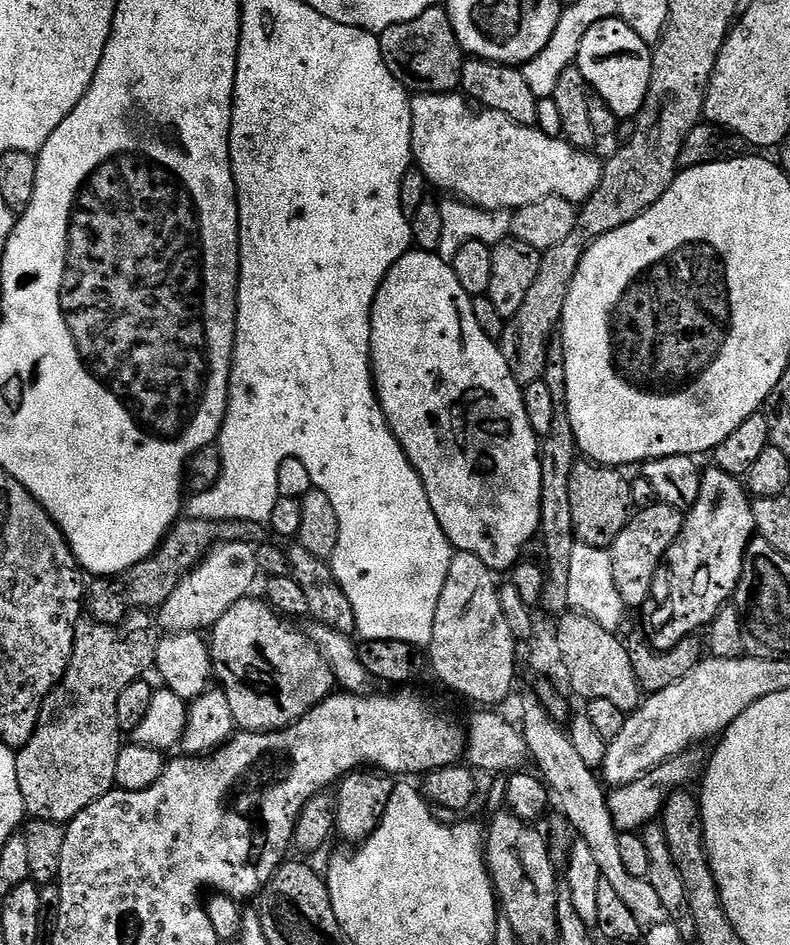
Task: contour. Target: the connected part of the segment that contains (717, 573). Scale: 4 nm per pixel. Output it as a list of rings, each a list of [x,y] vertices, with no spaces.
[[[705,467],[698,502],[687,509],[682,530],[666,557],[666,568],[672,571],[672,593],[668,596],[672,612],[664,608],[660,616],[652,620],[656,633],[651,633],[650,643],[657,652],[669,652],[678,646],[678,642],[695,637],[699,628],[700,631],[707,629],[721,608],[735,597],[748,543],[756,535],[754,510],[747,487],[726,470]]]

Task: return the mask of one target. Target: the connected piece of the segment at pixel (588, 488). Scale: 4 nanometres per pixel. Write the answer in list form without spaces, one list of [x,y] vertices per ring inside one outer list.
[[[587,458],[581,459],[574,466],[570,478],[570,507],[574,514],[574,530],[579,543],[590,547],[611,549],[618,534],[622,534],[622,530],[626,530],[626,526],[632,521],[634,509],[630,498],[630,480],[620,472],[623,471],[606,464],[594,464]]]

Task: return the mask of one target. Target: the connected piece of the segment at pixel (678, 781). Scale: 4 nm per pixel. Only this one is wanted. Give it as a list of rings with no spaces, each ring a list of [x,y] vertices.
[[[700,746],[687,748],[682,754],[670,758],[666,762],[659,764],[654,770],[650,770],[642,778],[638,778],[629,784],[624,784],[620,788],[612,788],[611,791],[607,793],[607,801],[609,804],[610,815],[618,832],[639,833],[641,829],[644,829],[648,824],[653,823],[653,821],[663,813],[664,803],[668,801],[669,796],[671,796],[673,792],[684,790],[689,786],[692,786],[688,784],[694,783],[693,785],[695,785],[697,781],[703,777],[709,757],[709,753],[707,751],[703,752],[702,749],[703,747]]]

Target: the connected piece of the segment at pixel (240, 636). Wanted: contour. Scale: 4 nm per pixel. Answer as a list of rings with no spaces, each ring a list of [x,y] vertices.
[[[245,598],[234,602],[222,618],[210,630],[211,661],[214,665],[214,676],[220,679],[219,687],[234,710],[237,729],[246,732],[275,732],[302,718],[314,706],[318,706],[326,697],[333,695],[337,687],[336,675],[330,670],[323,652],[313,644],[307,635],[304,636],[295,628],[295,623],[278,615],[269,608],[263,599]]]

